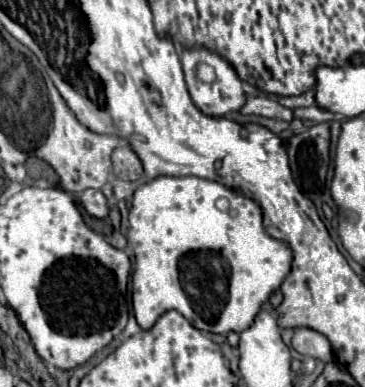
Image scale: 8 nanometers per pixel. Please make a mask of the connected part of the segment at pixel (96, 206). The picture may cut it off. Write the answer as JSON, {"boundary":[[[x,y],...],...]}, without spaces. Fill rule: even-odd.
{"boundary":[[[85,190],[83,194],[81,194],[81,204],[85,206],[85,210],[91,214],[91,216],[95,216],[95,218],[107,218],[107,214],[109,214],[109,206],[107,206],[107,198],[103,196],[103,192],[101,190]]]}

